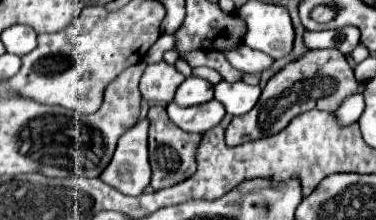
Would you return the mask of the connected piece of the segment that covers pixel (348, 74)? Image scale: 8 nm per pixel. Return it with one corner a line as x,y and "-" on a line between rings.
339,49
307,51
297,61
287,63
279,73
275,73
267,81
259,97
259,103
249,113
241,117
233,117
233,121
227,127
225,141
229,147
235,147
235,145
241,145
243,141
275,135
299,113
305,113
309,109
335,111
339,103
347,95
355,93
357,89
359,89
359,83
355,81
353,69

